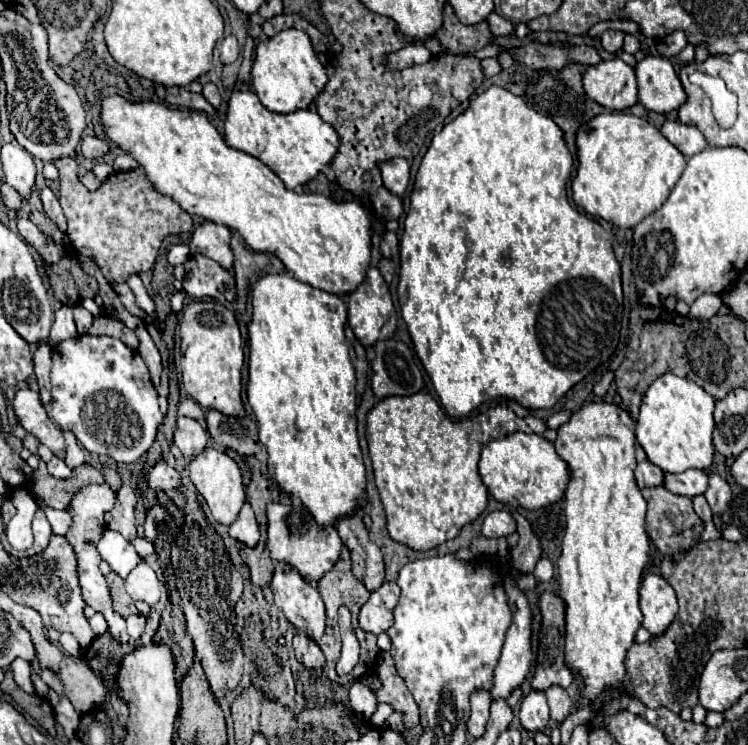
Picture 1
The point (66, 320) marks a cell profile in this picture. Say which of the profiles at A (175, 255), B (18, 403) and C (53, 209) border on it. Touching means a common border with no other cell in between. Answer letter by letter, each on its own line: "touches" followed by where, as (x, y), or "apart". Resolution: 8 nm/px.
A: apart
B: apart
C: apart

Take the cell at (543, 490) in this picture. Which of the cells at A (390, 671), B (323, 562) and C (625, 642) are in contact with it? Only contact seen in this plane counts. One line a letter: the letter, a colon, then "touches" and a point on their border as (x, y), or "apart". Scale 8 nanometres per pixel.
A: apart
B: apart
C: touches (567, 465)

